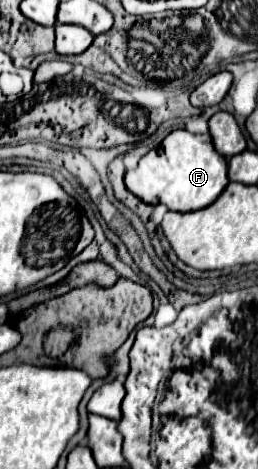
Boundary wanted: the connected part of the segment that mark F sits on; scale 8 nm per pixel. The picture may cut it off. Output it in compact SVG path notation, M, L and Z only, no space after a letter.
M185 129L171 131L163 143L141 157L139 167L125 173L125 185L149 205L163 203L169 211L197 211L211 205L227 187L227 159L219 155L209 135L195 135Z

